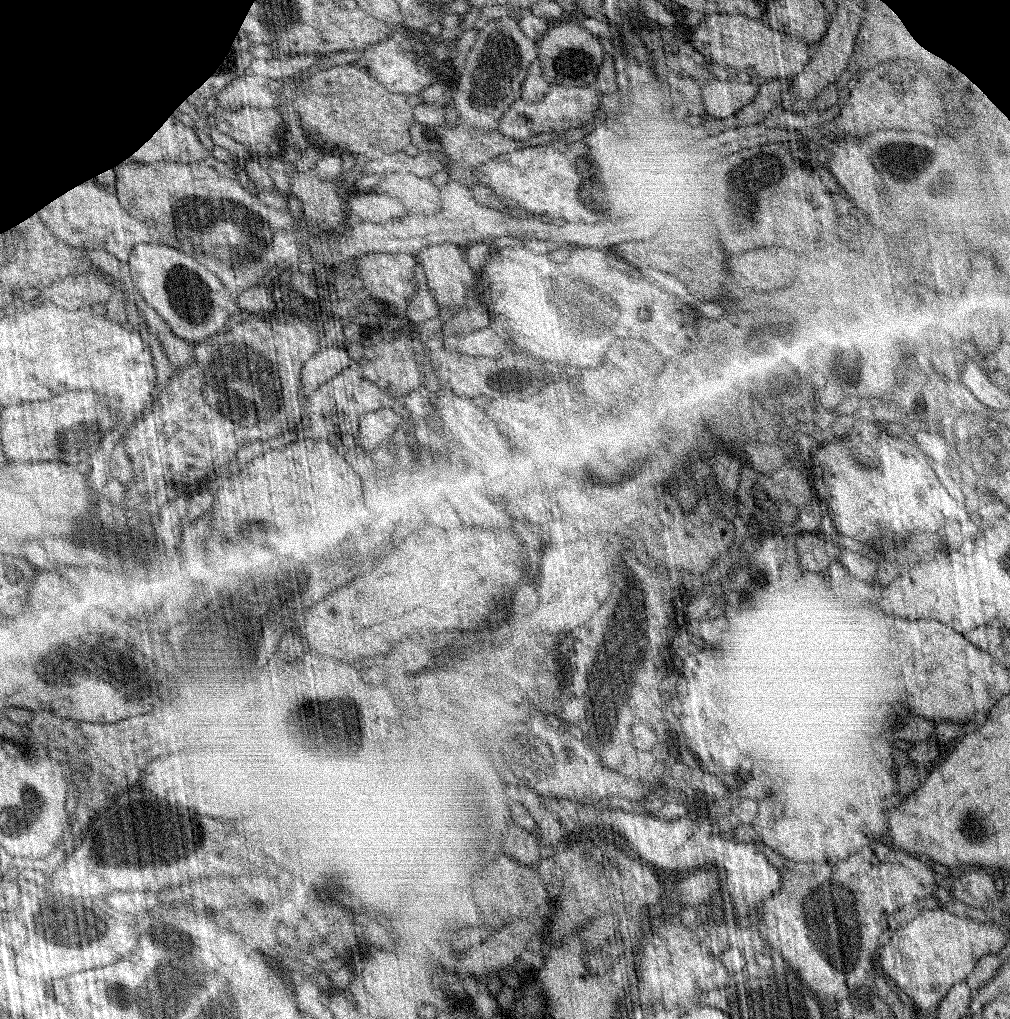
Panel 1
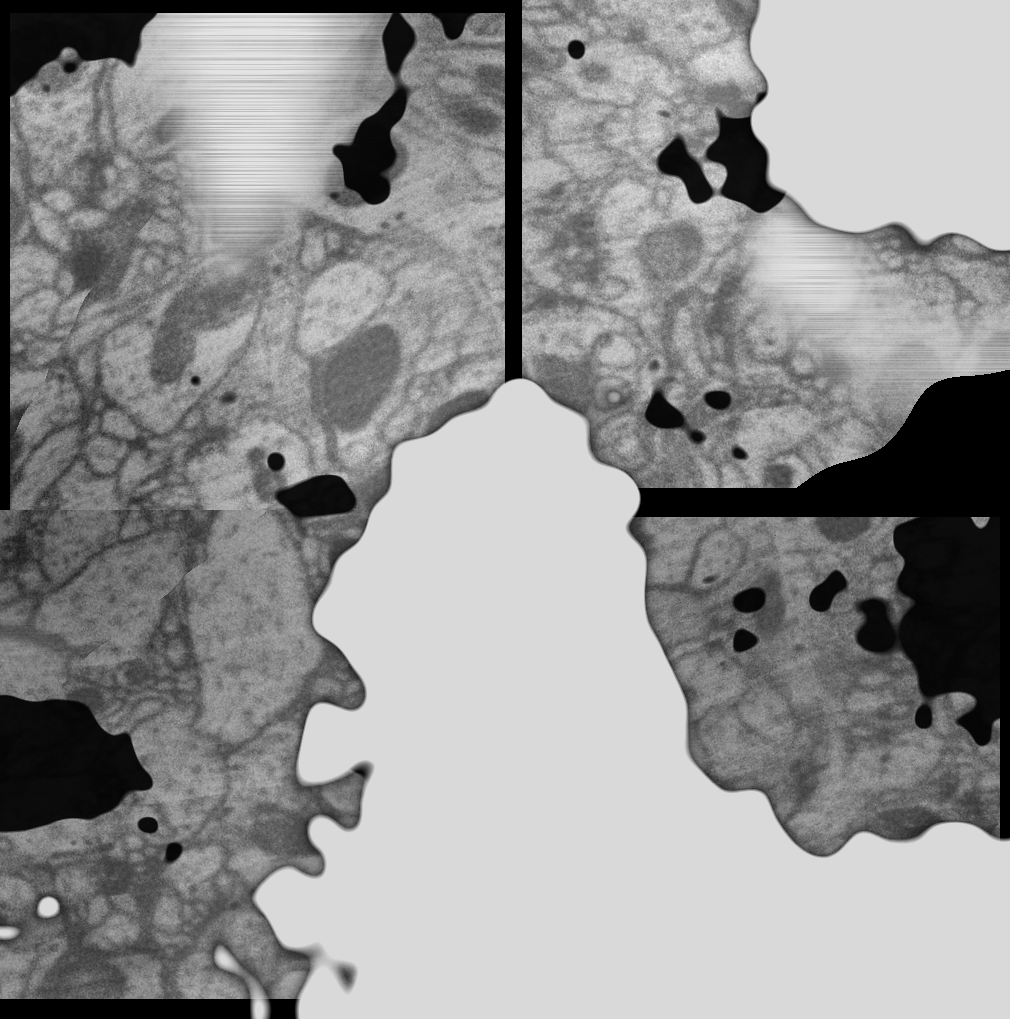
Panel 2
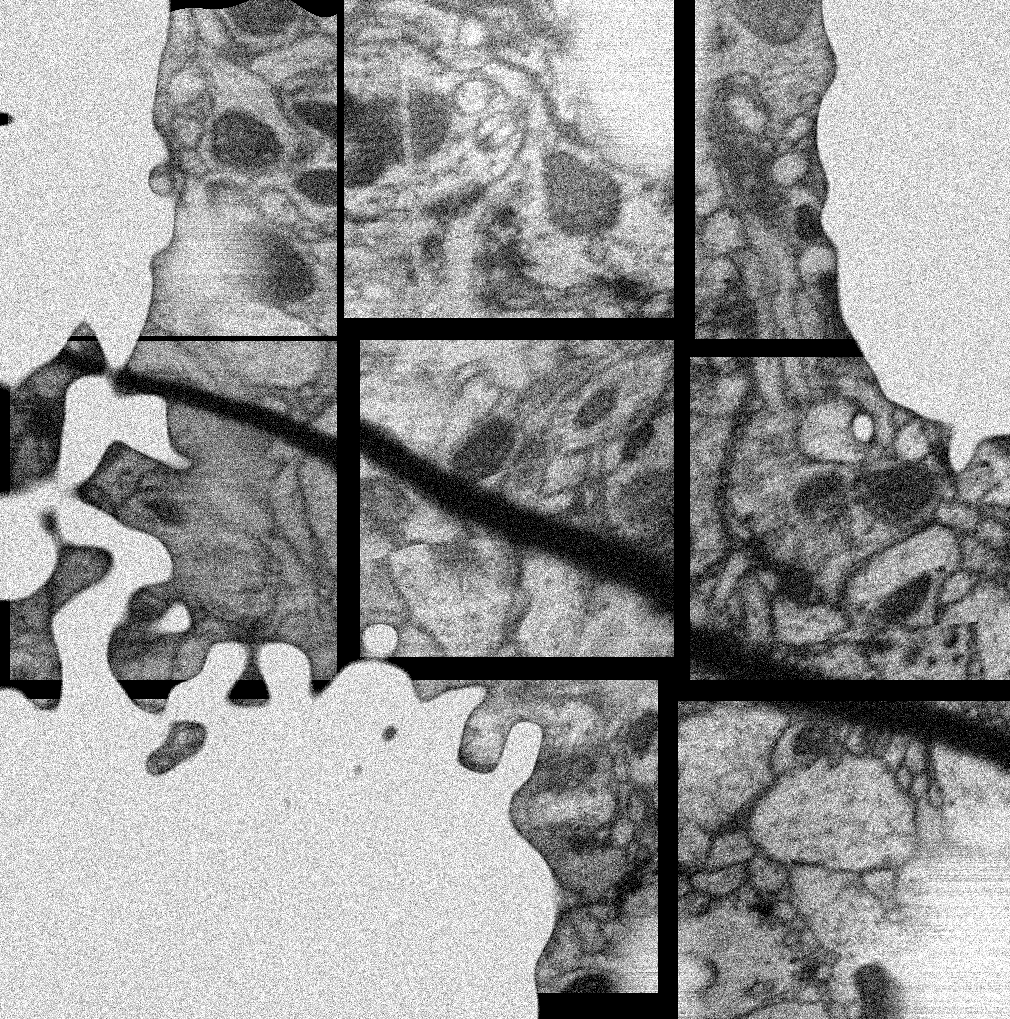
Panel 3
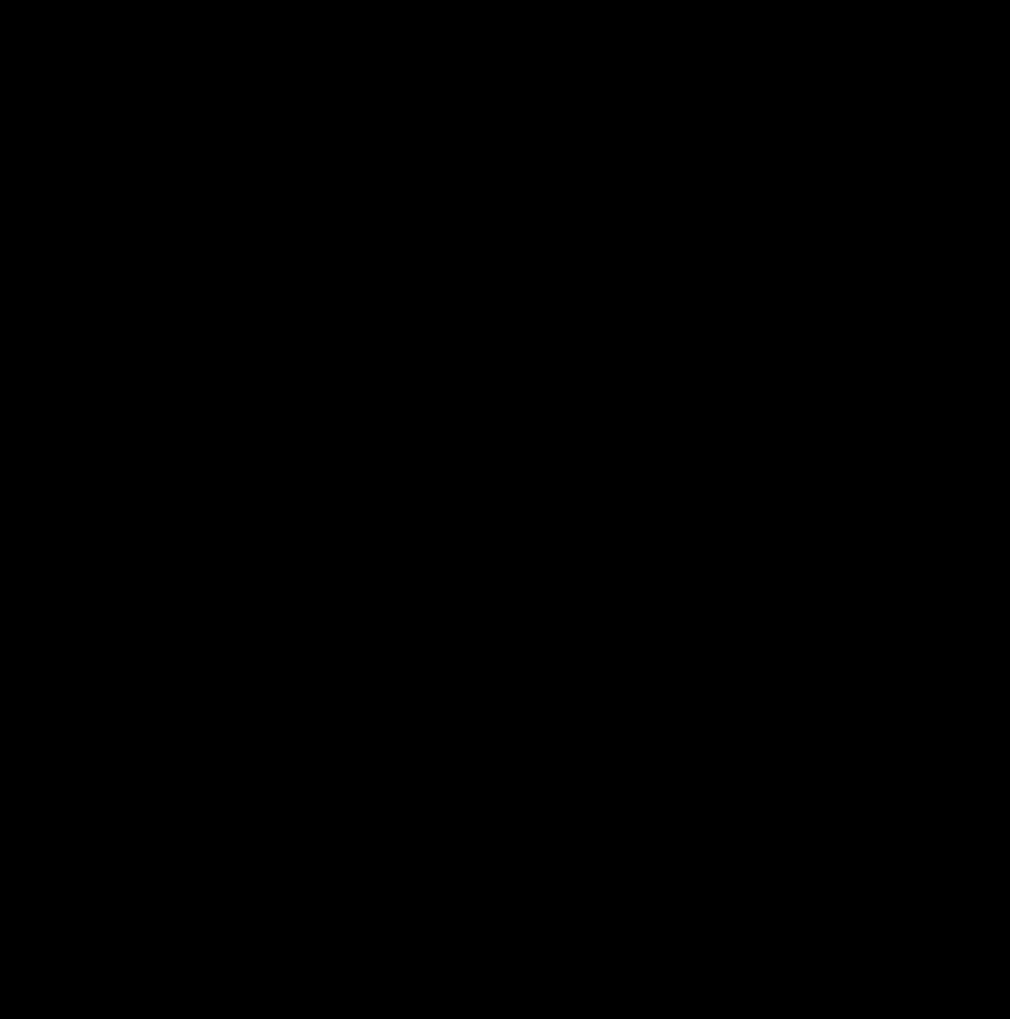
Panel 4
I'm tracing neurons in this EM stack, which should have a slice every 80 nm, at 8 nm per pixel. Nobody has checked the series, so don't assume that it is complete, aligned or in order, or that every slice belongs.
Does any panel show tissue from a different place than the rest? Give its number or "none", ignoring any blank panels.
none

